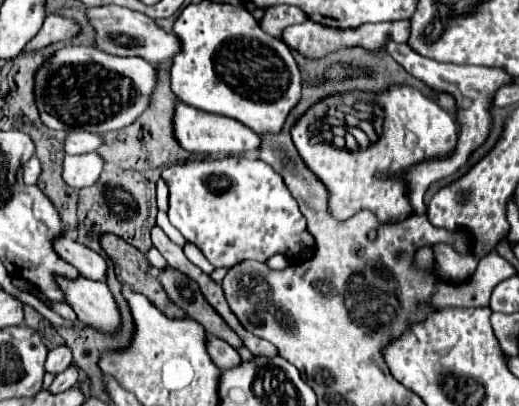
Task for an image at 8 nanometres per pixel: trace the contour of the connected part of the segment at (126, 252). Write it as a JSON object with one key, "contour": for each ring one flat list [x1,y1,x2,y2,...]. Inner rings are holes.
{"contour":[[104,234,100,242,106,254,114,260,116,276,122,284,130,286,134,292,144,294,168,318,186,318,186,314,168,298,160,280,152,274,148,258,138,248,122,242,122,238,114,234]]}

